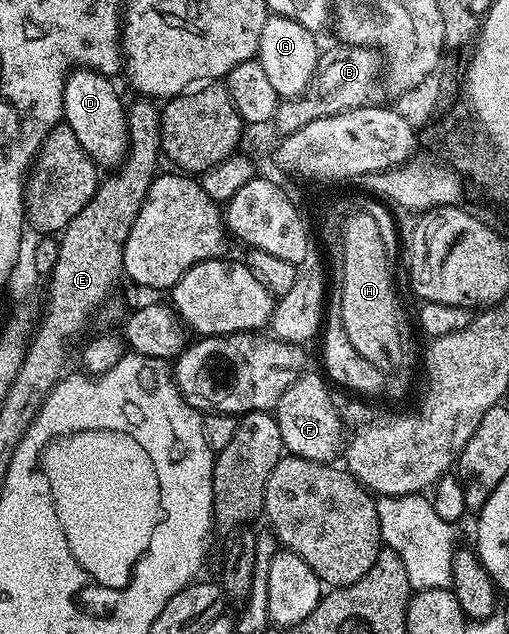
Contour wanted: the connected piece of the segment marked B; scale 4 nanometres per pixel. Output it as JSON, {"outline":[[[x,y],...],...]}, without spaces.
{"outline":[[[338,44],[335,50],[321,51],[318,67],[310,87],[301,98],[287,98],[279,101],[278,110],[274,113],[274,126],[279,135],[285,136],[292,132],[300,132],[304,124],[312,124],[312,120],[320,120],[324,116],[336,116],[340,112],[348,112],[365,106],[377,106],[382,99],[382,70],[384,74],[384,54],[373,46],[347,46]]]}

